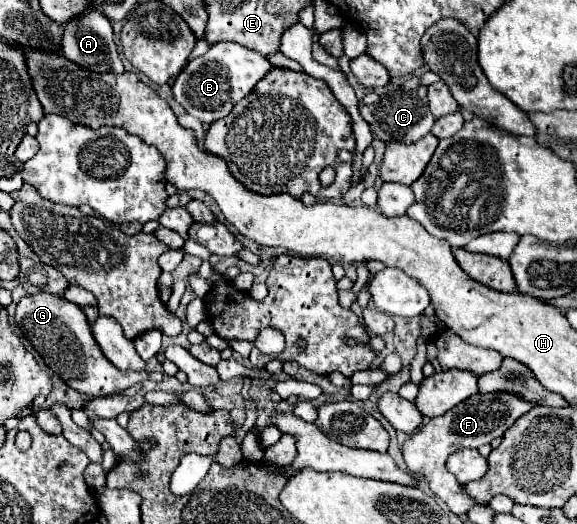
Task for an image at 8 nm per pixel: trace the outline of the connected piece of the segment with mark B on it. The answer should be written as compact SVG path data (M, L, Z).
M215 43L205 55L187 63L173 83L173 97L185 107L185 111L197 117L203 123L213 123L225 117L237 101L247 97L255 83L269 71L273 65L259 53L245 49L237 43Z

